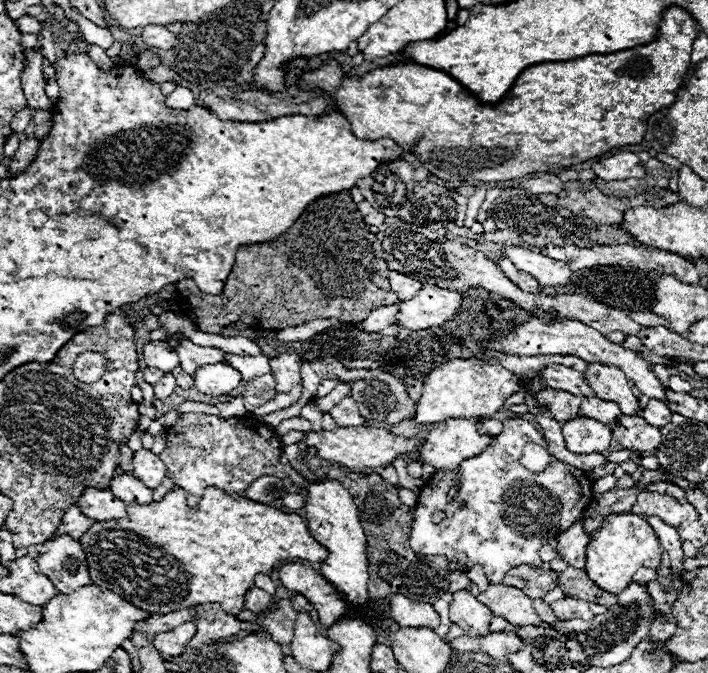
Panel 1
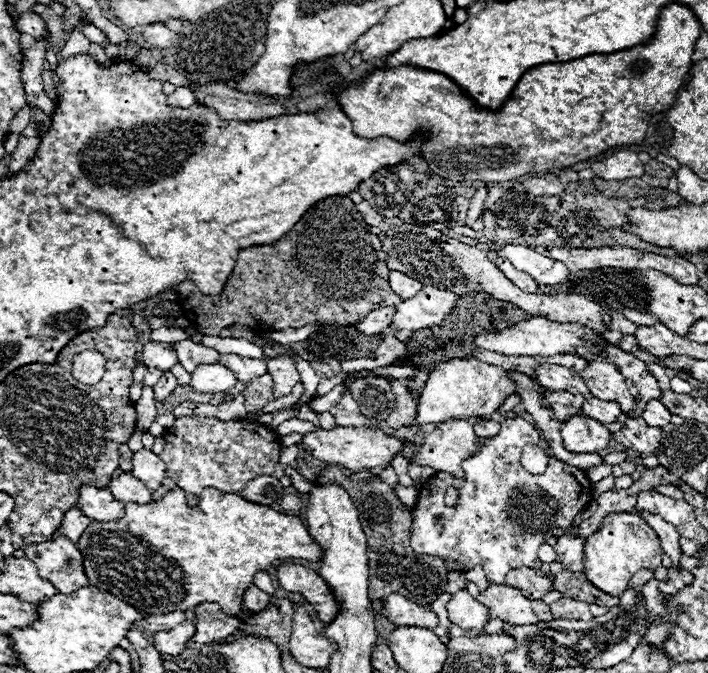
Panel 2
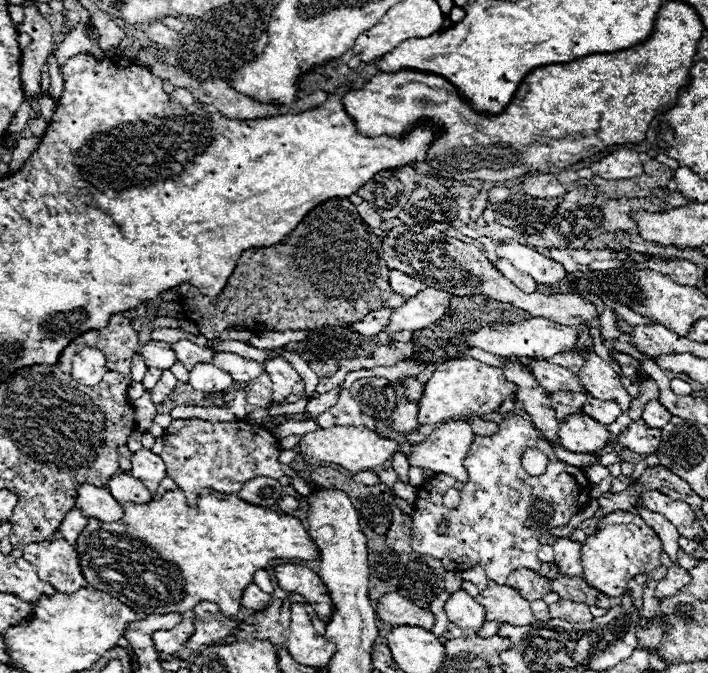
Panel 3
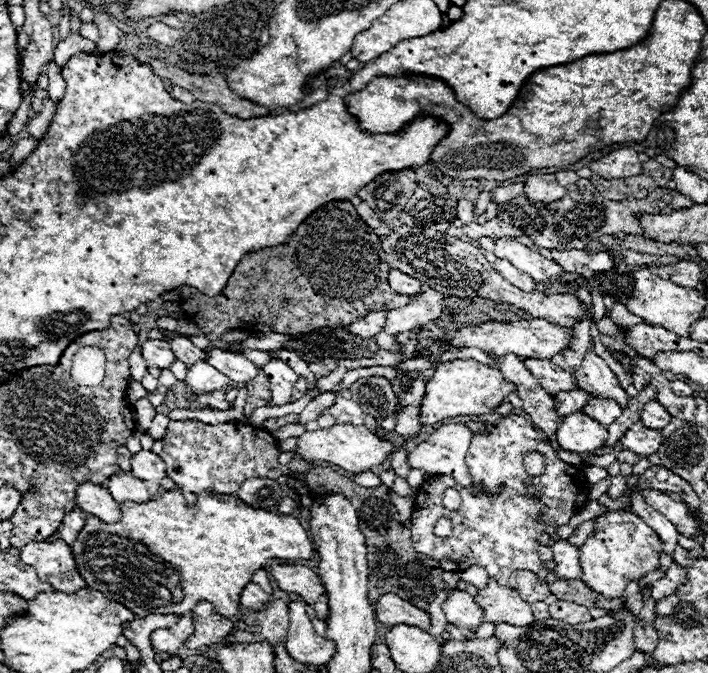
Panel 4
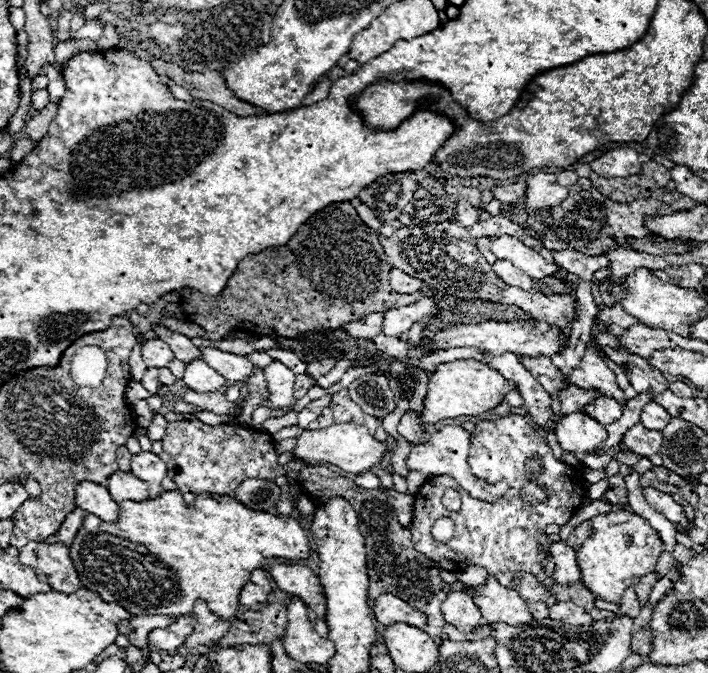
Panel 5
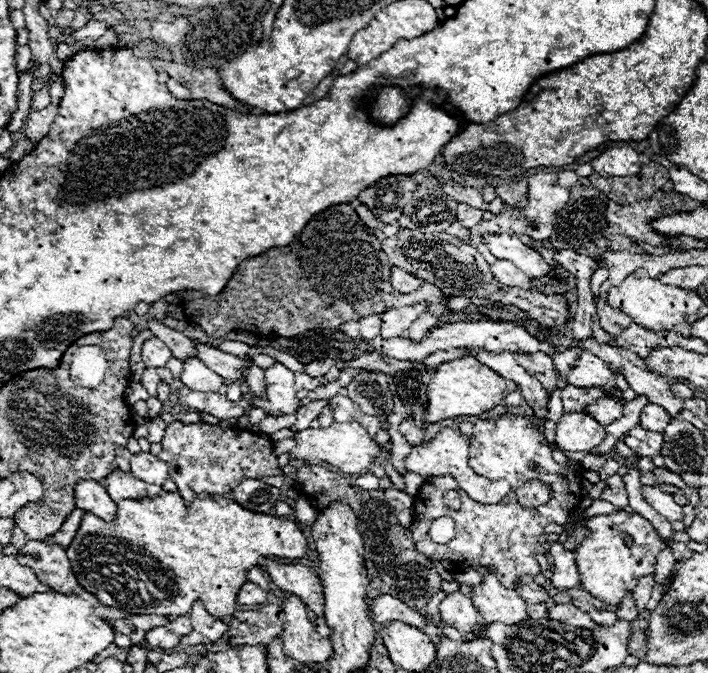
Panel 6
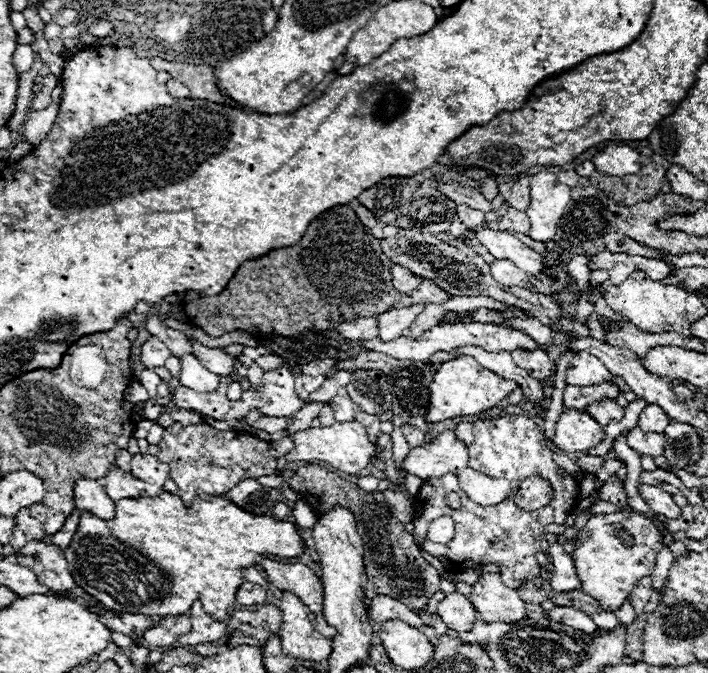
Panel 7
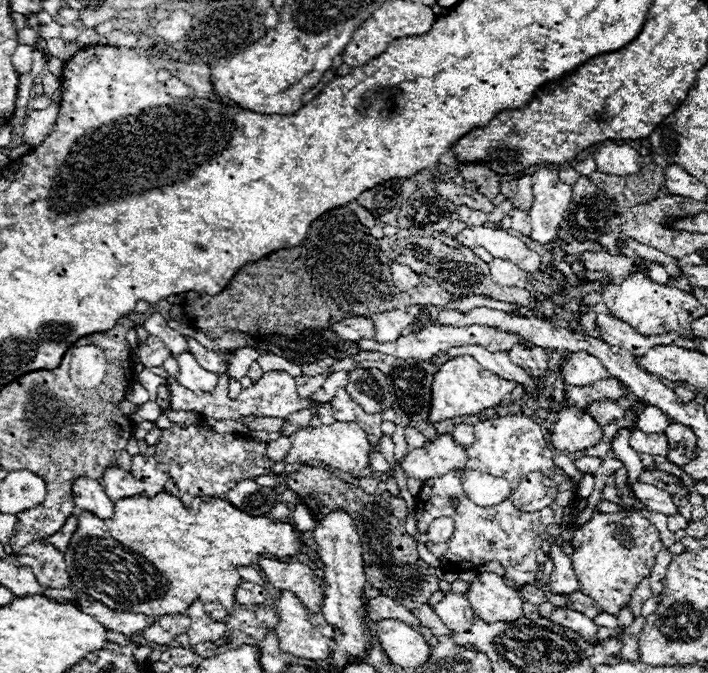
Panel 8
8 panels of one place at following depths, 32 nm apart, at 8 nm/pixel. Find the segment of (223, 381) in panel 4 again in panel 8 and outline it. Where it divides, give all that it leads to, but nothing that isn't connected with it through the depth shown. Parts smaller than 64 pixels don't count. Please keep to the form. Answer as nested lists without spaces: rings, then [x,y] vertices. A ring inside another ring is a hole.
[[[184,352],[180,356],[176,356],[180,372],[176,376],[176,380],[190,388],[190,390],[200,390],[200,392],[212,392],[218,386],[218,374],[208,372],[206,368],[202,368],[196,358],[190,352]]]

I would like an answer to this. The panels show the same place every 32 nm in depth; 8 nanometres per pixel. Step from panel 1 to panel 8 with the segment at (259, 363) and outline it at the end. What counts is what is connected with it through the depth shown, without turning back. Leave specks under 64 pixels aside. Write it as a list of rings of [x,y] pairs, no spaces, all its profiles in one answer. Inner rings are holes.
[[[188,338],[188,346],[192,356],[200,362],[200,366],[204,366],[206,370],[212,370],[214,374],[226,374],[228,372],[228,360],[226,354],[222,352],[214,352],[214,350],[206,350],[202,344],[198,344],[194,338]]]

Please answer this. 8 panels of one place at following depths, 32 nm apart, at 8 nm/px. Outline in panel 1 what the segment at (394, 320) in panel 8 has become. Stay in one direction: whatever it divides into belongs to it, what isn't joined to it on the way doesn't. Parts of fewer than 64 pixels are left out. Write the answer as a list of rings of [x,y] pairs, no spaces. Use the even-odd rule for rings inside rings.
[[[424,284],[420,294],[408,302],[400,302],[398,324],[410,330],[426,330],[442,326],[462,310],[462,294],[456,290]]]

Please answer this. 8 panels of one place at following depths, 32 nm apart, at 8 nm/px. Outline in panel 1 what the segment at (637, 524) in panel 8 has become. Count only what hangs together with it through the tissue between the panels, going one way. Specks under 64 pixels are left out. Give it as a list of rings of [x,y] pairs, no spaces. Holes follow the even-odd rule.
[[[612,514],[606,516],[602,526],[592,534],[592,542],[586,548],[586,574],[602,590],[620,594],[630,582],[638,568],[660,566],[660,540],[652,526],[638,514]]]

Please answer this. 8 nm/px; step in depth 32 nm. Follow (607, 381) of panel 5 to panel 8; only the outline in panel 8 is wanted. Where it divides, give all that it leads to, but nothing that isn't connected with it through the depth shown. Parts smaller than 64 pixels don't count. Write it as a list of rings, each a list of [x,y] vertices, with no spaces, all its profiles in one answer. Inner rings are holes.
[[[586,352],[570,354],[570,360],[564,364],[562,370],[564,370],[564,382],[568,386],[590,386],[592,382],[610,378],[602,362]]]

